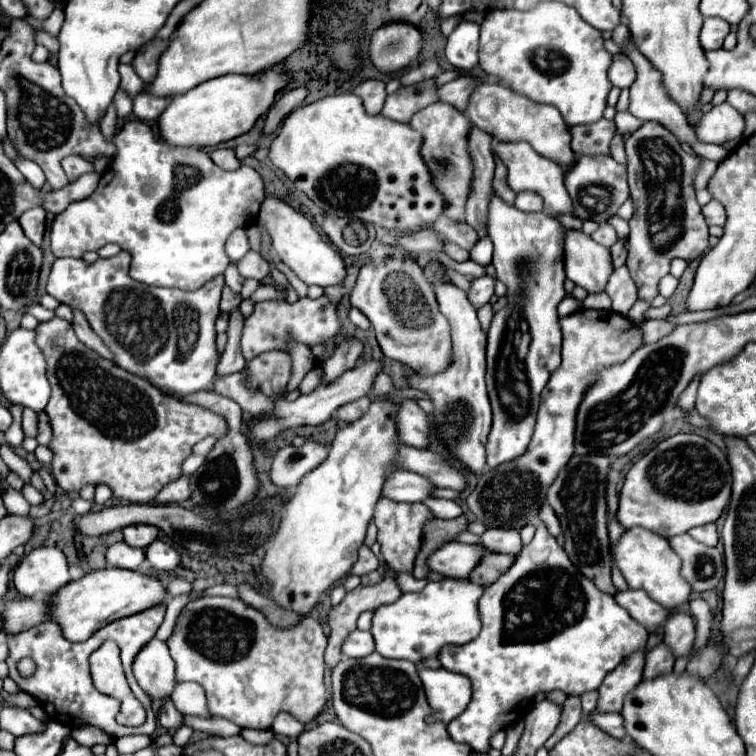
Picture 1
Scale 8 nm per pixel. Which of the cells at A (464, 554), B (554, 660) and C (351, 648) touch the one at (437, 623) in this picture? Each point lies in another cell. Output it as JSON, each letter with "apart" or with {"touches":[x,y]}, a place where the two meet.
{"A":{"touches":[456,577]},"B":{"touches":[479,631]},"C":{"touches":[373,639]}}

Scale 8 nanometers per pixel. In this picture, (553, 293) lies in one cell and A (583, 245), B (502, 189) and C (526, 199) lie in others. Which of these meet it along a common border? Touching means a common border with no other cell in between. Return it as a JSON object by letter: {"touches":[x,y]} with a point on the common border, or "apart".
{"A":{"touches":[562,254]},"B":{"touches":[503,200]},"C":{"touches":[527,212]}}

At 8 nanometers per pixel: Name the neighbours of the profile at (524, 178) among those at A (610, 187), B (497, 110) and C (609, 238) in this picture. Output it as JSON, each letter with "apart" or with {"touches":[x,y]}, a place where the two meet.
{"A":{"touches":[567,190]},"B":{"touches":[533,150]},"C":"apart"}

